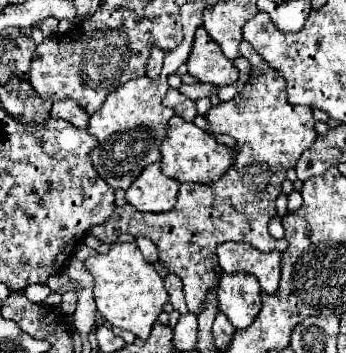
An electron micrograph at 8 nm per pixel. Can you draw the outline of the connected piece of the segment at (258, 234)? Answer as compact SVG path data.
M267 63L251 67L251 77L245 83L245 87L231 99L223 101L219 105L213 105L205 119L209 121L209 131L211 133L223 133L231 135L237 141L235 147L235 161L233 167L229 167L223 177L213 183L213 185L199 185L199 183L181 183L179 195L177 195L177 205L169 211L171 213L171 241L167 241L167 253L159 253L159 261L167 267L171 265L171 273L181 277L183 281L183 291L187 299L189 313L199 315L205 307L205 295L213 289L217 289L217 281L221 279L223 273L219 266L216 255L217 245L225 241L235 241L235 243L249 243L255 249L269 253L269 251L285 251L287 241L285 239L273 239L267 231L267 223L275 215L275 199L281 191L281 185L285 181L287 169L293 169L303 155L305 149L309 149L317 137L313 125L313 113L309 107L295 107L287 103L287 93L285 93L285 79L273 71Z

